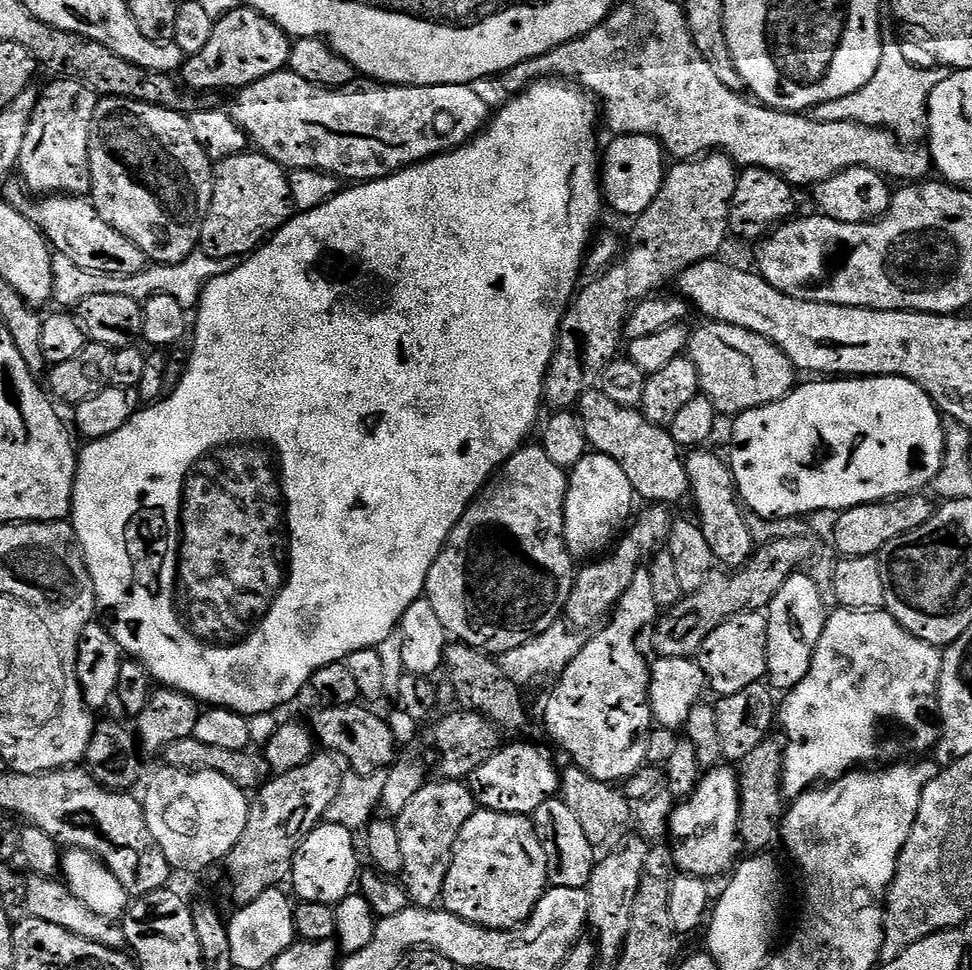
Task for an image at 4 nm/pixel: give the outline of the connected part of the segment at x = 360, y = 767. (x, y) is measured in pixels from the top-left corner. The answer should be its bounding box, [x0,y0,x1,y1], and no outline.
[310,703,398,774]

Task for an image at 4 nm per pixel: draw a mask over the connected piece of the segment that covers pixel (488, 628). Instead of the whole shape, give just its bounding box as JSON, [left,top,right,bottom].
[424,446,577,654]

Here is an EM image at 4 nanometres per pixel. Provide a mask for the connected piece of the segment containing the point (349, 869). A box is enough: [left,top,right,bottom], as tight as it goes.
[290,820,359,906]

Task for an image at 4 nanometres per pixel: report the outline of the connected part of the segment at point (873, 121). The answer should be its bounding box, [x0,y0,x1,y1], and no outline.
[810,6,946,146]

